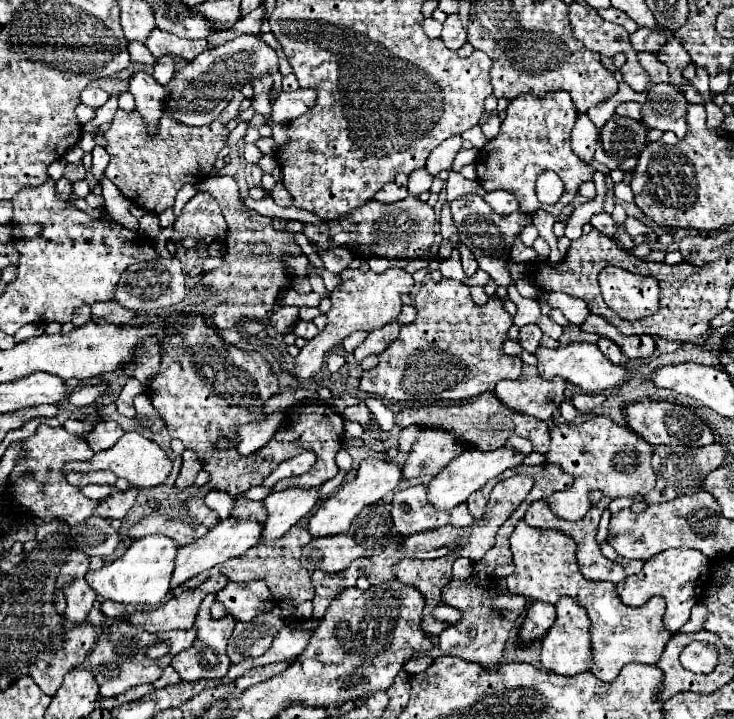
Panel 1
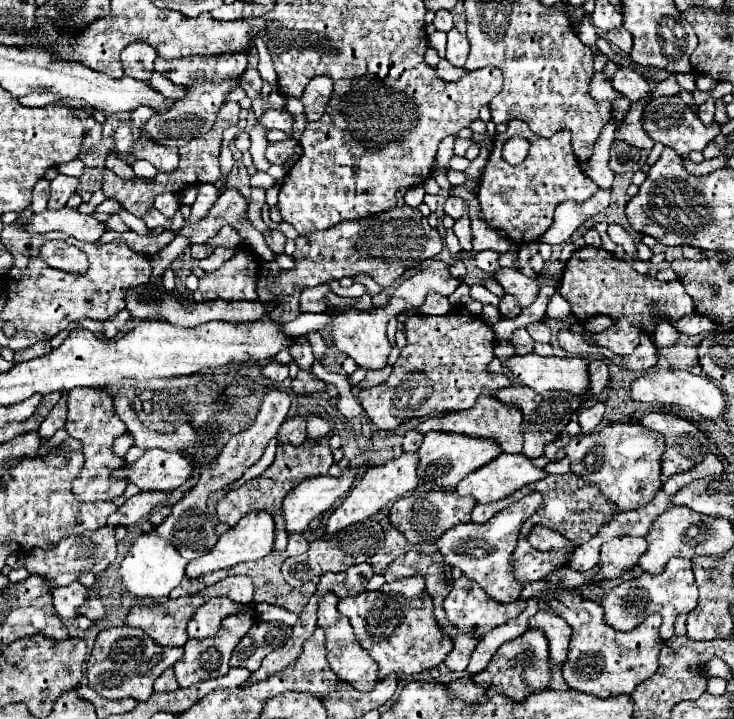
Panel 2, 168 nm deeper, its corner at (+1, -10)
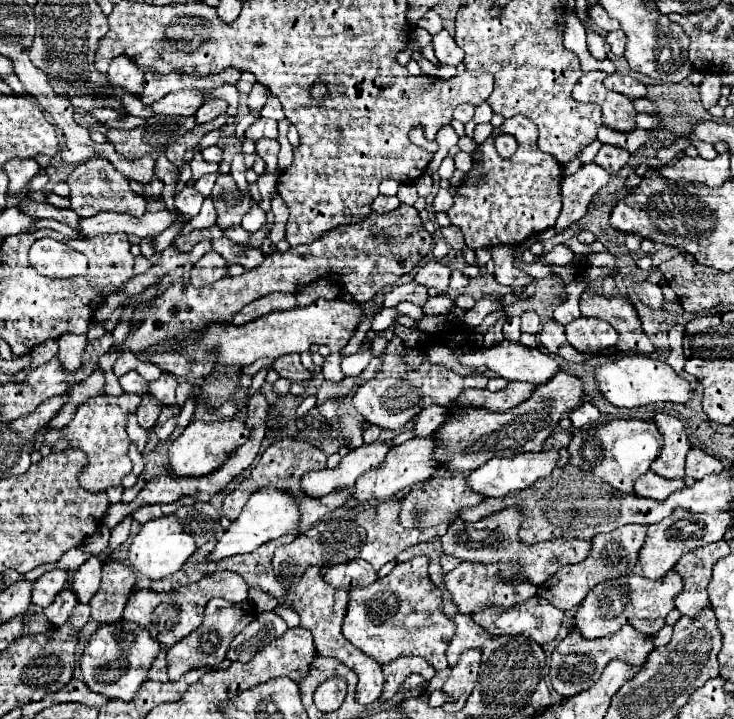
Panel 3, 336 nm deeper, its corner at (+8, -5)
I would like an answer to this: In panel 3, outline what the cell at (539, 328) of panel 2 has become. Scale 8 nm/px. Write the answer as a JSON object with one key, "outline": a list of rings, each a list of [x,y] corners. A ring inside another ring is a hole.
{"outline":[[[534,311],[522,313],[522,331],[524,333],[538,333],[540,331],[540,319]]]}

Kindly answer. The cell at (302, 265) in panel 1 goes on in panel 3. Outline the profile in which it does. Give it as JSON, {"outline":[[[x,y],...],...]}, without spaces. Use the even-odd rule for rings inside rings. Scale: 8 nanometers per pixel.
{"outline":[[[218,175],[216,179],[216,211],[218,211],[218,227],[226,229],[232,225],[240,225],[246,211],[250,211],[252,195],[242,191],[232,175]]]}

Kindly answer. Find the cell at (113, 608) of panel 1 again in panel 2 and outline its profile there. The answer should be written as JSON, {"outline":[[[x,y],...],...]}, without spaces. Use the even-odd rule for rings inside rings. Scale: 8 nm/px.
{"outline":[[[91,598],[91,600],[87,600],[87,602],[81,606],[79,614],[83,614],[83,616],[87,616],[89,620],[97,622],[97,620],[103,620],[103,618],[107,616],[107,610],[105,610],[105,606],[103,606],[103,602],[101,602],[99,598]]]}

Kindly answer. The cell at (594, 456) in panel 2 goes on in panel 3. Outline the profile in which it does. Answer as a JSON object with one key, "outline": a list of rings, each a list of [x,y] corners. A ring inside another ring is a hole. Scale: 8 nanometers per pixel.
{"outline":[[[638,419],[610,421],[600,427],[596,425],[578,431],[568,445],[572,465],[594,473],[596,477],[600,477],[602,481],[606,481],[608,485],[612,485],[622,493],[634,493],[632,489],[634,481],[650,469],[652,461],[658,459],[660,449],[662,449],[662,435],[654,425],[654,421],[638,421]]]}

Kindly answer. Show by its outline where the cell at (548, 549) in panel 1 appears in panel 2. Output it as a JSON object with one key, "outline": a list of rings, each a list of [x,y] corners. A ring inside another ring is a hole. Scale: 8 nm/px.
{"outline":[[[545,578],[525,584],[521,590],[521,598],[527,600],[533,596],[545,602],[551,612],[565,618],[567,624],[573,628],[569,656],[561,668],[569,688],[593,694],[597,698],[611,698],[617,694],[633,692],[633,688],[639,682],[647,680],[657,672],[657,654],[663,646],[663,640],[659,636],[659,626],[661,626],[659,614],[651,614],[649,618],[645,618],[643,624],[639,624],[631,632],[619,632],[605,622],[599,602],[583,600],[579,594],[573,594],[561,582],[555,588],[553,582]]]}

